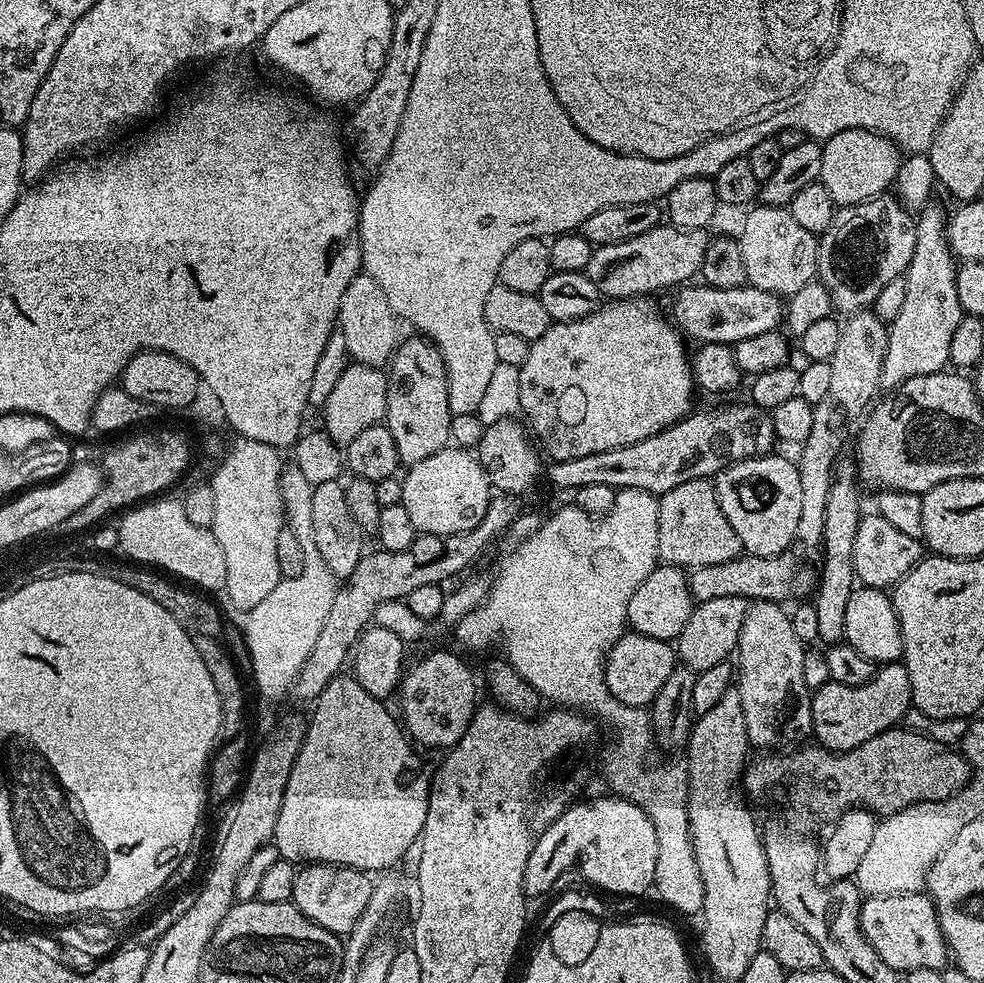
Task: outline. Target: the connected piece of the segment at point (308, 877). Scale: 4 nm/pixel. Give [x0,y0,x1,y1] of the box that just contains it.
[291,863,374,938]

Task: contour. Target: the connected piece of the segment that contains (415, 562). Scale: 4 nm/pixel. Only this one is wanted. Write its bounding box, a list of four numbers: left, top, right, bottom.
[290,495,514,701]

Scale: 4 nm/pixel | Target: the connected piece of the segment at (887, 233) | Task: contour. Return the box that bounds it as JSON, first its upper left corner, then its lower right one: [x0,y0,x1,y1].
[816,194,915,314]

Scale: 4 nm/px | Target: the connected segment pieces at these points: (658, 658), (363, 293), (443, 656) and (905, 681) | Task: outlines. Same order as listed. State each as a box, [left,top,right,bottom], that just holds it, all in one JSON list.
[[604,630,678,708],[337,272,398,368],[398,652,478,750],[811,662,912,752]]

